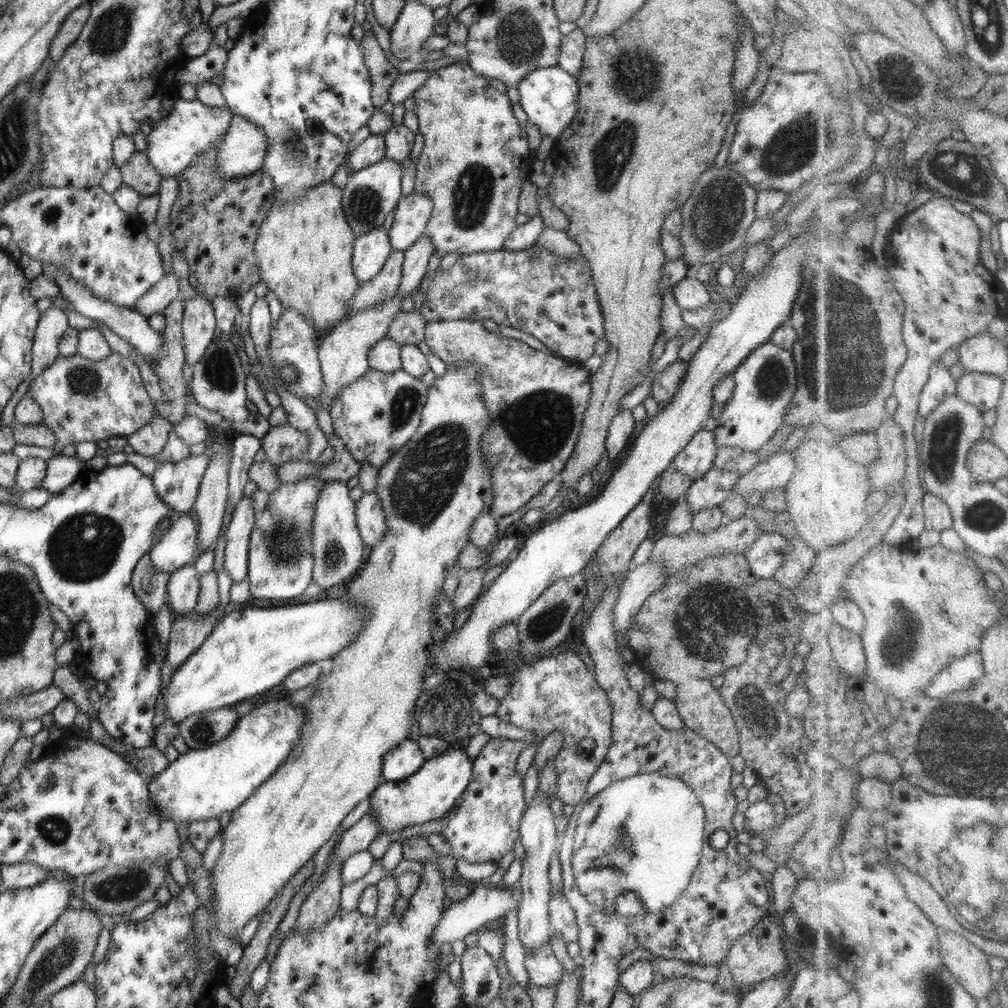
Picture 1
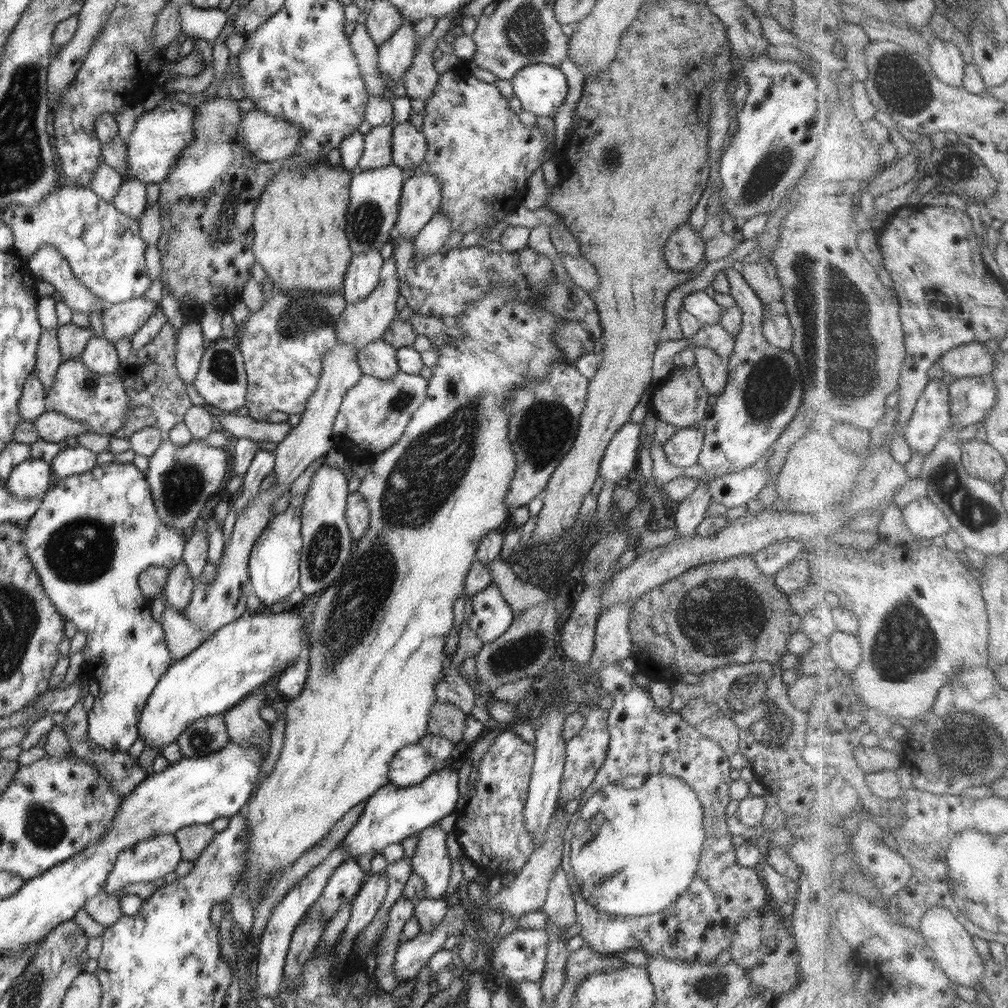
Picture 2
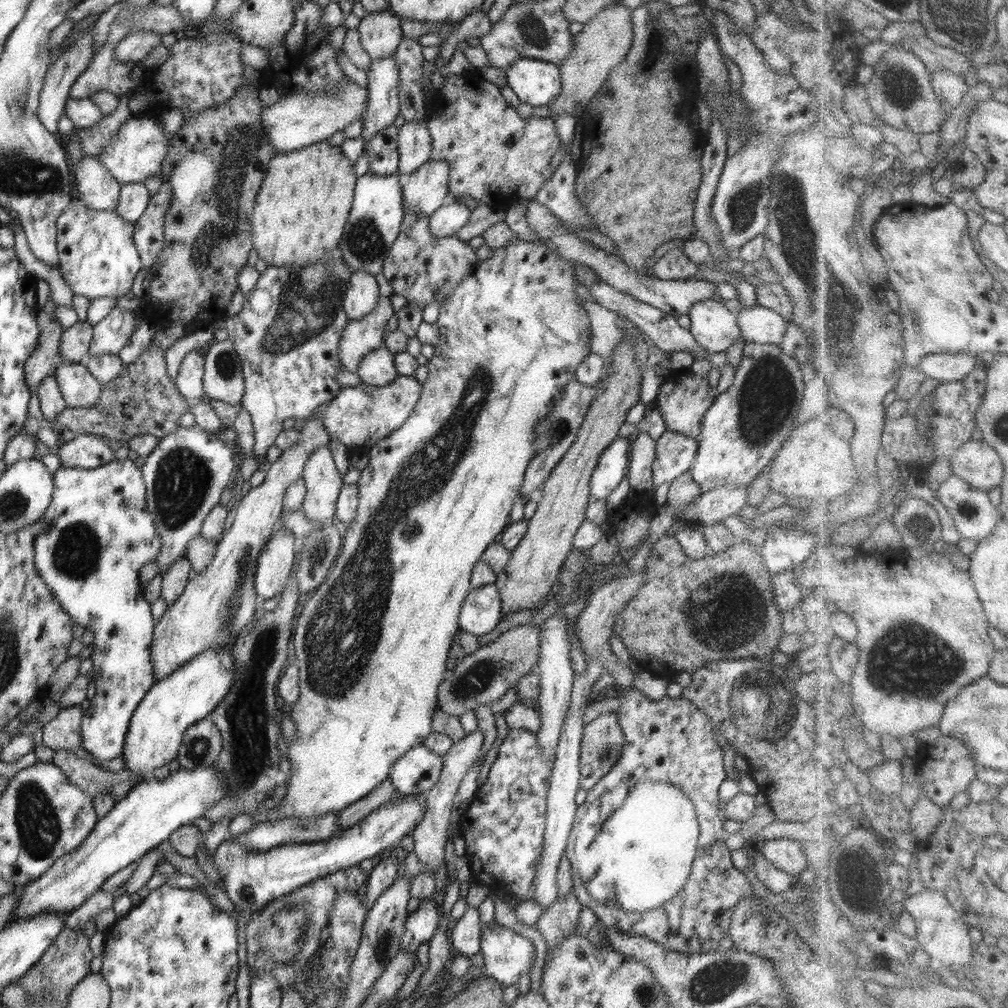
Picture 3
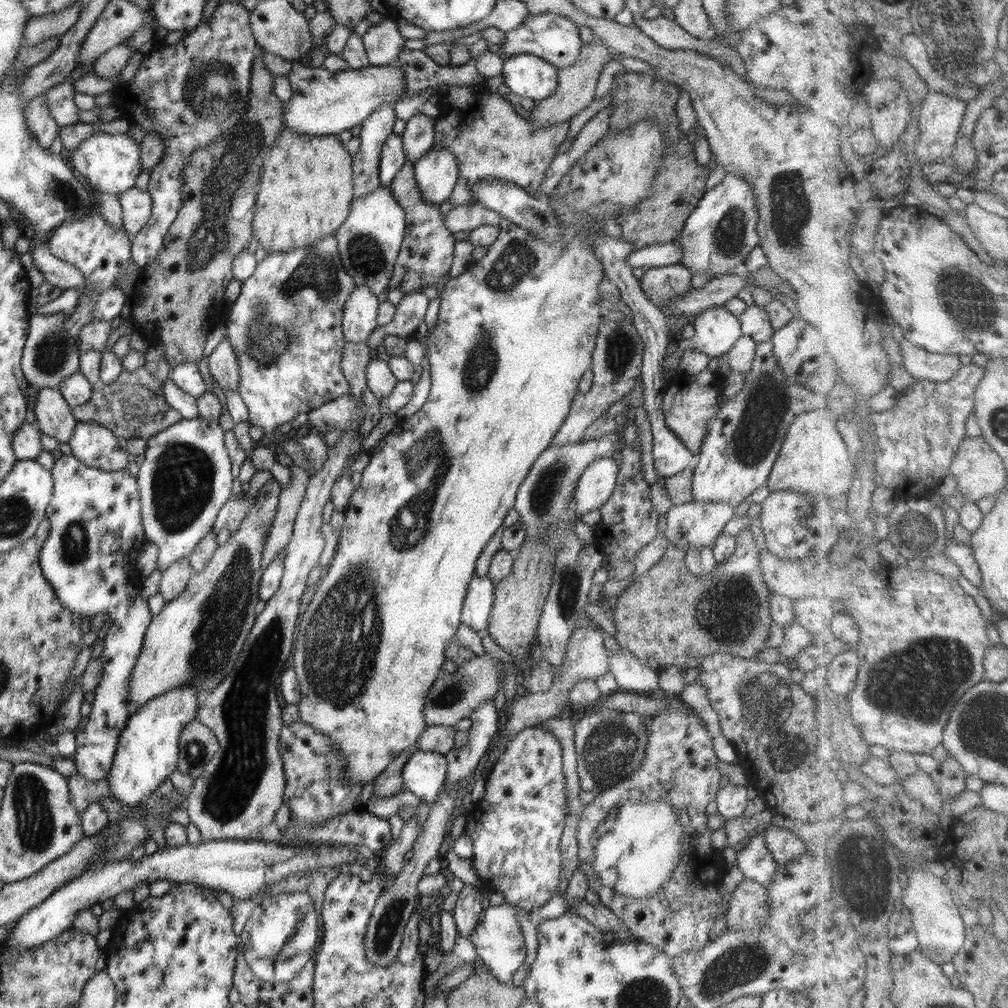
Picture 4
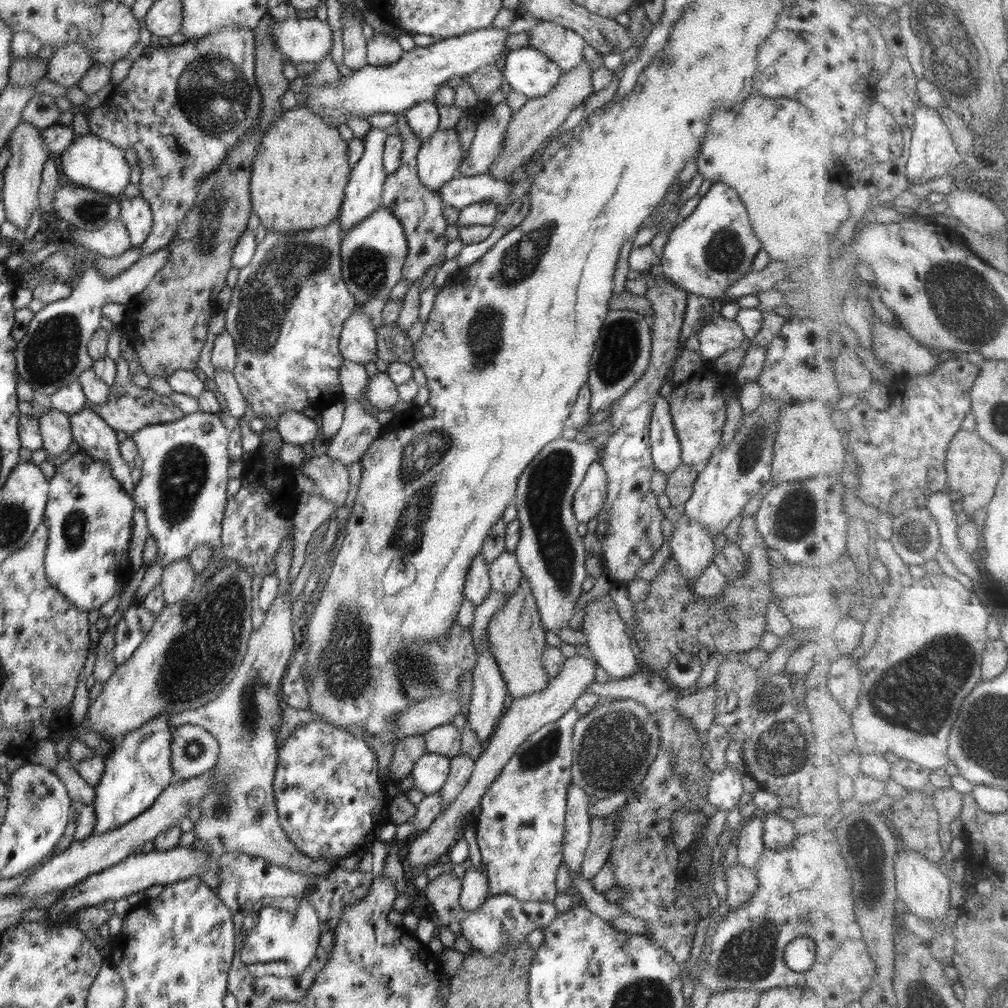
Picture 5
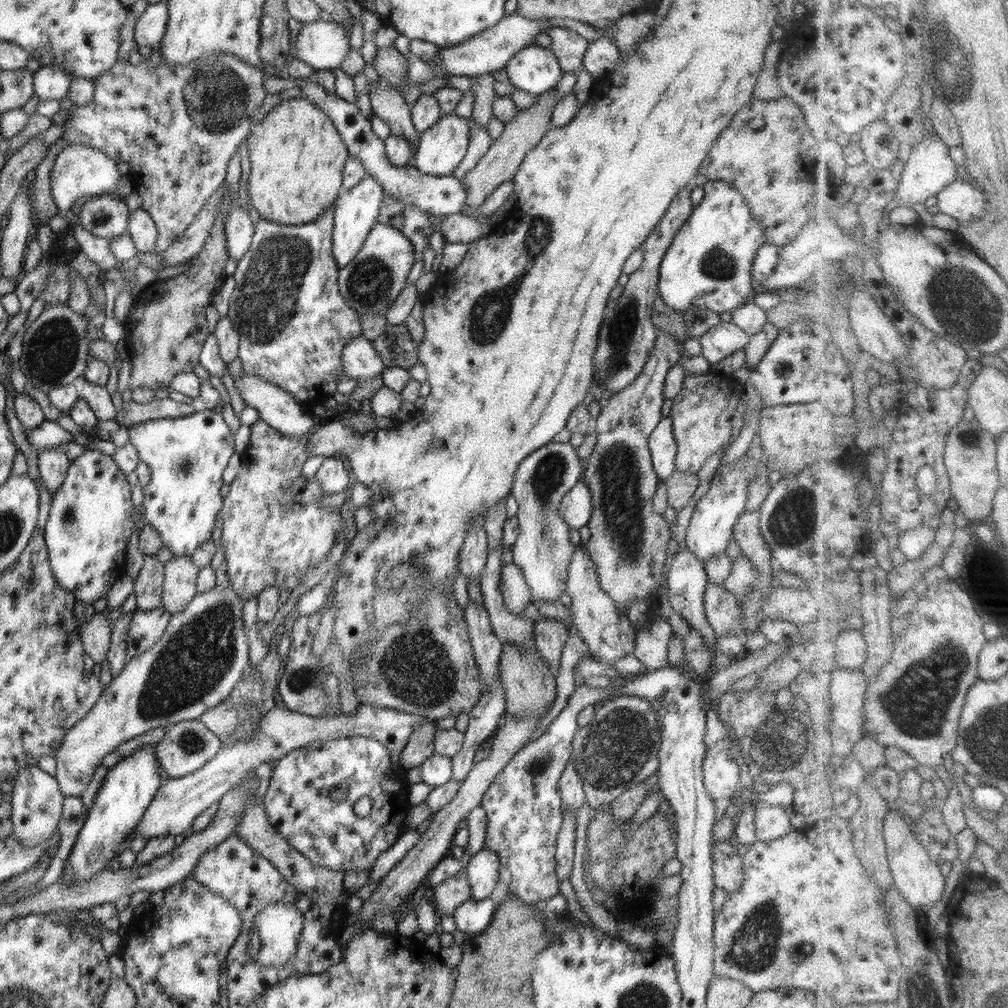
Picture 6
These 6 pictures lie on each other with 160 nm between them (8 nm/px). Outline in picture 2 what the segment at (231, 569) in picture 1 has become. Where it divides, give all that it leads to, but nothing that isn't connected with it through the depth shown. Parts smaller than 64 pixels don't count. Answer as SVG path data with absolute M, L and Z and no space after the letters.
M261 447L254 454L254 458L244 473L242 496L234 496L232 501L238 507L236 518L240 516L241 510L255 497L260 491L260 484L275 467L275 454L271 451L262 449Z

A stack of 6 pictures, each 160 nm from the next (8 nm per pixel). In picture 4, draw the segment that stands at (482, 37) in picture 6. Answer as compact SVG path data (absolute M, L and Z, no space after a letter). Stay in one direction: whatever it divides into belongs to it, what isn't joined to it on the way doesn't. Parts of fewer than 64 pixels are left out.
M293 62L287 75L293 95L284 103L284 127L310 136L337 135L362 125L380 107L404 99L404 72L396 65L373 66L330 72L324 67L312 68Z

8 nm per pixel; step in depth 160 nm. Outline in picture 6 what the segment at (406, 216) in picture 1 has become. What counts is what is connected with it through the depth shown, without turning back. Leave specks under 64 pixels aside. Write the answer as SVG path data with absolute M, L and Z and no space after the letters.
M454 112L442 116L420 135L413 165L430 176L453 175L467 153L472 127L470 120L460 118Z

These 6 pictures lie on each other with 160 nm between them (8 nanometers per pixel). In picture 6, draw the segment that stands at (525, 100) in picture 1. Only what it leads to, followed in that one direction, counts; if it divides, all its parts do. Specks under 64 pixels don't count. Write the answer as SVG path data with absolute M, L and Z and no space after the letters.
M535 44L522 48L505 69L516 89L535 95L554 90L564 74L556 56Z

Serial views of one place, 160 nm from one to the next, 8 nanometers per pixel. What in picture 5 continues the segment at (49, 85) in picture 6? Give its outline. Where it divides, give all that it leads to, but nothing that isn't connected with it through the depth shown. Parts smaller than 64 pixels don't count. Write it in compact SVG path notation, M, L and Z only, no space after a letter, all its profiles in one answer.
M78 42L58 47L48 60L48 79L61 87L73 88L84 78L84 74L94 67L90 49Z

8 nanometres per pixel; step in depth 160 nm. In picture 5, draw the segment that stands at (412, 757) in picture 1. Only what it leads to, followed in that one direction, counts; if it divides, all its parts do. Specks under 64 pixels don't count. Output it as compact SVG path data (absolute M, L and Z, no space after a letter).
M427 752L420 756L410 774L414 779L414 787L421 790L425 796L439 792L446 782L450 761L451 759L441 754Z

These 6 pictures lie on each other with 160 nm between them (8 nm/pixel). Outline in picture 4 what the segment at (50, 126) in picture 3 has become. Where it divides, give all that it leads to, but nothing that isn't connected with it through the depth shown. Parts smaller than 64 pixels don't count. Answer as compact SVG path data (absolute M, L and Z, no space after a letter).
M45 93L34 96L34 99L26 105L24 119L28 130L36 136L35 139L42 148L49 148L57 140L61 126L50 117Z

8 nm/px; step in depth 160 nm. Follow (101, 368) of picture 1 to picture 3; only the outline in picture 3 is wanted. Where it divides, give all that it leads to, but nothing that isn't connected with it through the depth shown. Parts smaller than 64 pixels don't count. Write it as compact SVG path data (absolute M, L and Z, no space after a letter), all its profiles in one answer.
M62 362L53 375L68 407L93 409L103 384L94 378L83 362Z

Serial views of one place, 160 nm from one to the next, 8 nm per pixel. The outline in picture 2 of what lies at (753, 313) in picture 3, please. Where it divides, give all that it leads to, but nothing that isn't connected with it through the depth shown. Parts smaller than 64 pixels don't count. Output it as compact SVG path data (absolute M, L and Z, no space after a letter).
M768 307L763 310L762 335L776 348L790 351L796 331L786 314L774 314Z

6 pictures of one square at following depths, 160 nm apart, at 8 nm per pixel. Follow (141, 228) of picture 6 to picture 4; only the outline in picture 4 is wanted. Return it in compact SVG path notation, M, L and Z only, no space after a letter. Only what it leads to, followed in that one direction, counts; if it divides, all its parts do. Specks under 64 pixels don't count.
M138 188L130 190L118 196L122 210L122 228L132 238L136 236L151 217L151 196Z

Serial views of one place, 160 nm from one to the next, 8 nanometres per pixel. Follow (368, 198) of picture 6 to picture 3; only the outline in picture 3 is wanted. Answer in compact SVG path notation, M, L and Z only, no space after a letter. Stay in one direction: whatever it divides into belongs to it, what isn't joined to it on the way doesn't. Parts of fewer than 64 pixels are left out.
M394 55L392 57L380 58L372 60L370 70L368 70L368 108L364 112L361 120L364 125L362 126L361 138L365 143L365 151L362 156L354 163L354 170L357 177L362 177L366 173L370 173L370 157L368 151L366 151L366 144L369 144L373 140L374 136L381 130L388 128L388 126L394 125L394 122L398 116L400 116L400 102L398 94L398 84L400 84L400 73L398 73L398 65L396 65L396 59Z

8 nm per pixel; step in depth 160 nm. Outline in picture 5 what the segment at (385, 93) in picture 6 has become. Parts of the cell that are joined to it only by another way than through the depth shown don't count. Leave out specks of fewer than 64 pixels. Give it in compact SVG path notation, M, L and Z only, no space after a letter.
M397 113L396 117L398 117L398 122L395 125L398 127L403 142L401 163L396 172L387 176L381 201L382 206L390 210L404 227L409 249L402 269L402 279L408 279L412 284L422 279L426 271L439 261L440 254L446 250L449 241L444 232L449 223L446 221L444 215L446 209L439 193L428 190L418 178L417 154L421 147L421 140L408 127L402 113Z

